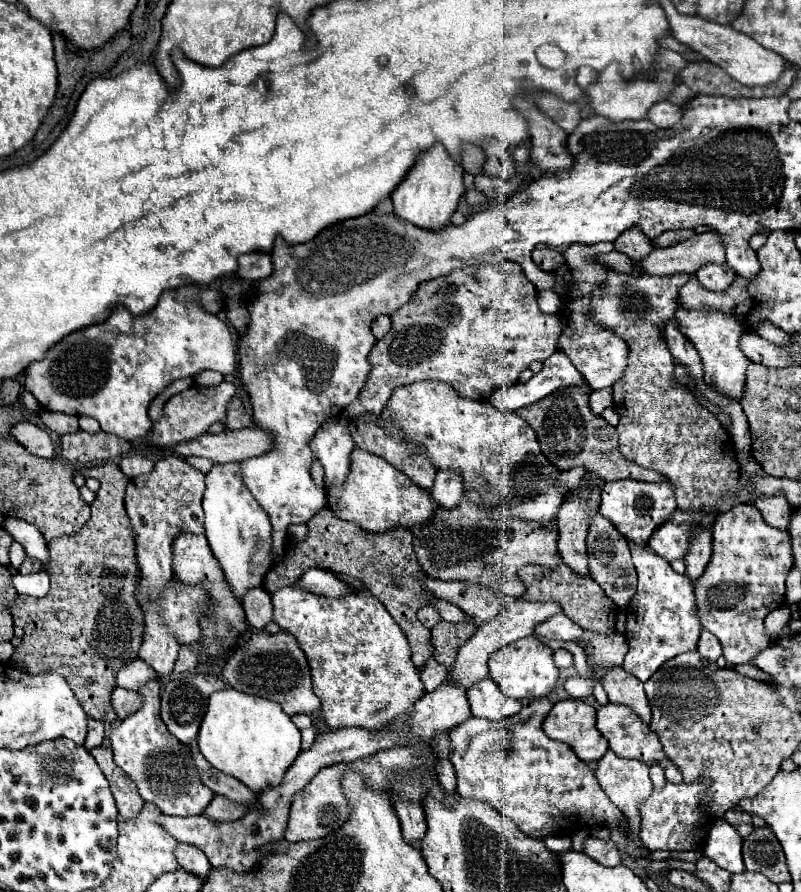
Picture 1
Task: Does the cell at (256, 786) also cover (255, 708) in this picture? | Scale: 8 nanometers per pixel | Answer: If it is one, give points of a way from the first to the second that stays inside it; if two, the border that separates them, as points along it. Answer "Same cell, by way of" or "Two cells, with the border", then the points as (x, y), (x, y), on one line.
Same cell, by way of (254, 771), (256, 753)

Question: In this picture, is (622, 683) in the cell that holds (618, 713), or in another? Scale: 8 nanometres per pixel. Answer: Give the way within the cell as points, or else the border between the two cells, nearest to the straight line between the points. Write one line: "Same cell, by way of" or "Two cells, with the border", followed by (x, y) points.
Two cells, with the border (609, 701), (615, 702), (616, 704), (625, 704), (626, 706), (633, 708), (634, 712), (638, 716), (640, 716), (640, 718), (646, 724), (649, 724)

